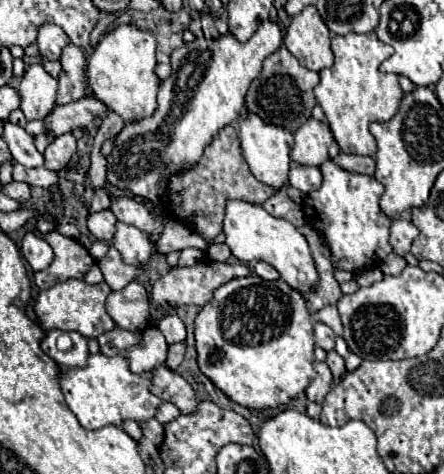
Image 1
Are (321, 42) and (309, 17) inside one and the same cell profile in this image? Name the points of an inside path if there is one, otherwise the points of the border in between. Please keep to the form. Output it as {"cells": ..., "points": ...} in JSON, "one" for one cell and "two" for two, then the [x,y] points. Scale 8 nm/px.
{"cells":"one","points":[[317,29]]}

